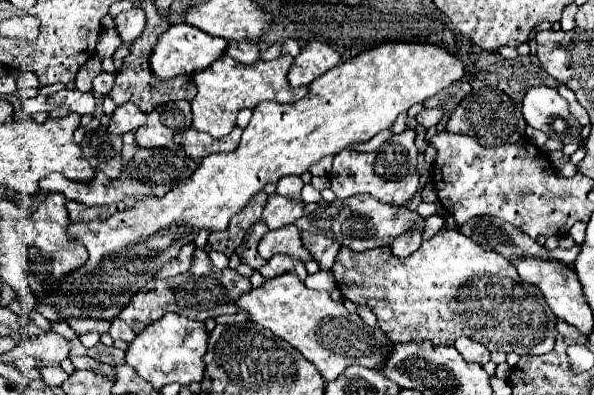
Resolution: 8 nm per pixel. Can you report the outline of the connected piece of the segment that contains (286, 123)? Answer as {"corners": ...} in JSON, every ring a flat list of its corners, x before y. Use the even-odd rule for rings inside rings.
{"corners":[[384,43,366,53,360,53,358,57,346,63,336,65,322,77,314,79,308,85,308,95,296,103,262,101,260,105,254,107,252,119,244,129,236,151,204,157,198,169,192,173,192,177,182,185,170,189,164,197,142,199,134,207,116,213,104,221,70,223,66,229,68,237,84,245,90,257,82,267,64,275,56,283,56,291,36,295,36,303,52,305,56,313,62,317,60,321,68,321,70,317,104,319,104,321,116,319,120,311,136,295,136,291,142,289,150,279,154,279,164,263,178,257,182,245,192,243,202,229,224,231,228,227,228,221,240,209,244,209,248,201,264,189,266,183,278,183,284,175,302,175,310,169,310,165,318,163,326,155,336,155,354,143,370,141,382,129,392,127,392,123,402,111,408,111,412,105,422,103,424,99,436,95,440,89,458,81,462,73,464,73,462,61,440,47,426,45,426,43]]}

